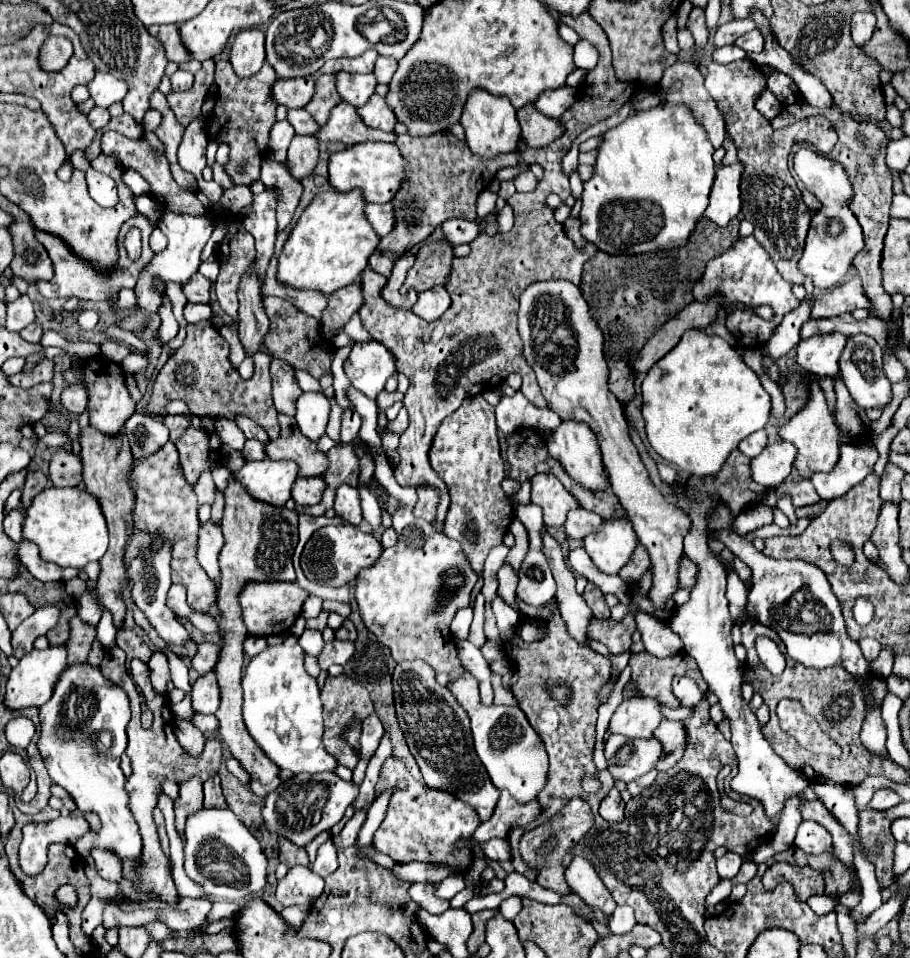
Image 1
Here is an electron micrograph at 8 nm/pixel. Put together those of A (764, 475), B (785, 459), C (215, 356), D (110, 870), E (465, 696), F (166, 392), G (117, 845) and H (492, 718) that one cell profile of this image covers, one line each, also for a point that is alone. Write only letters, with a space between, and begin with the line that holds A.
A B
C F
D
E H
G

